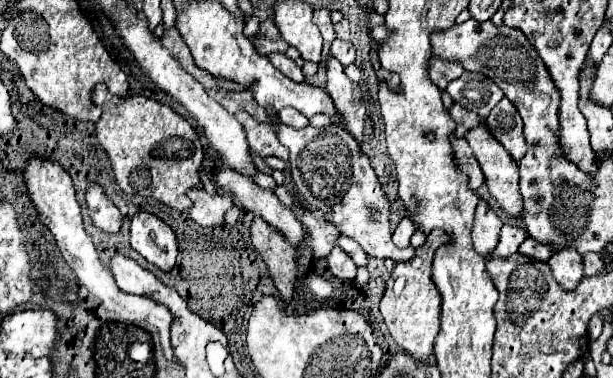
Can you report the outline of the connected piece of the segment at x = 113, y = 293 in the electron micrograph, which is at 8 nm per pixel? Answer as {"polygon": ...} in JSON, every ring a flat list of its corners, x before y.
{"polygon":[[31,159,27,163,27,167,25,167,25,181,27,181,29,197,35,203,41,221,55,235,63,259,77,273,77,281,81,285,85,285,95,297,99,297,101,303,105,305,105,309,117,313,121,319,143,319,143,321,149,321,151,325,155,325,159,329,159,335,161,335,165,357,175,359,173,351,171,351,171,345,169,345,169,325,173,321,171,311,165,305,159,305,159,303,151,301,151,297,139,297,139,295,131,295,131,293,127,295,115,285,115,279,111,277,111,269,105,267,99,261,97,249,93,245,93,239,87,235,85,227,83,227,83,213,81,213,83,209,81,209,81,205,79,205,79,201,75,197,71,177,65,173,65,169,59,163,53,163,53,161]]}

